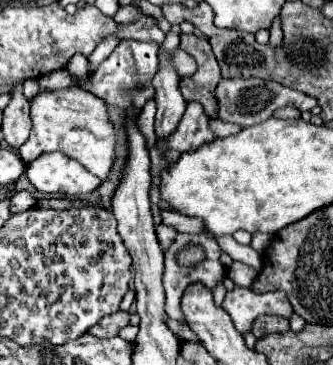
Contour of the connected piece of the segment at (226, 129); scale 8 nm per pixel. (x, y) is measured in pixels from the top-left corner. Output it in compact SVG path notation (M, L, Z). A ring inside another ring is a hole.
M211 120L211 128L217 136L225 138L225 136L233 136L233 134L239 134L241 126L237 124L229 124L229 122L221 122L221 120Z

